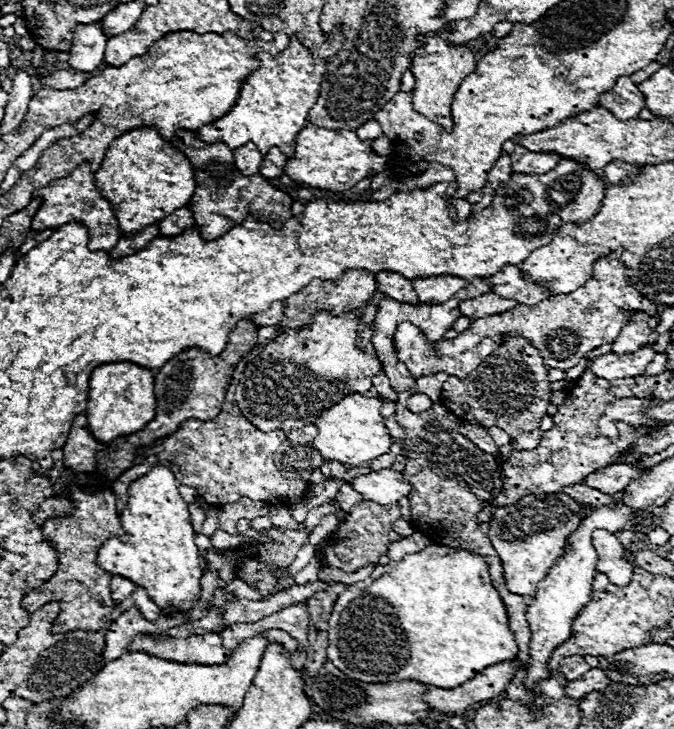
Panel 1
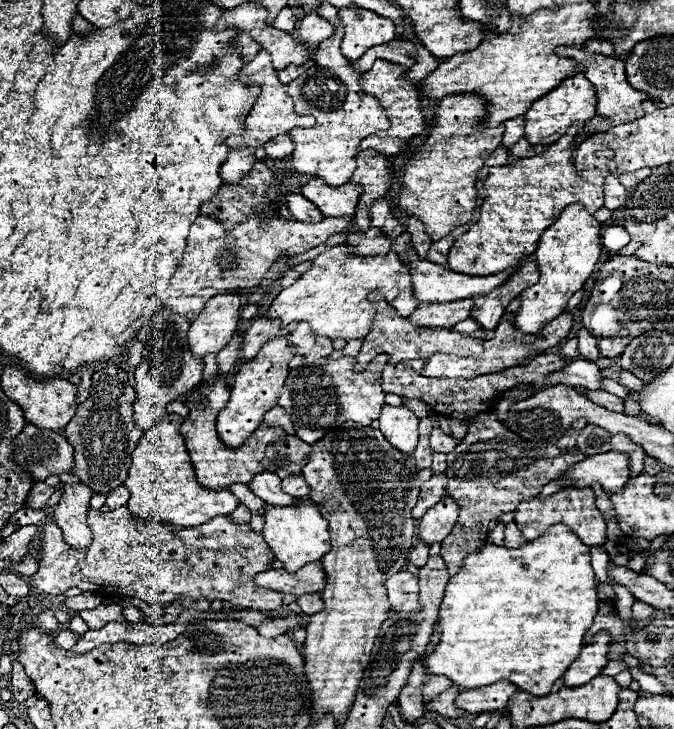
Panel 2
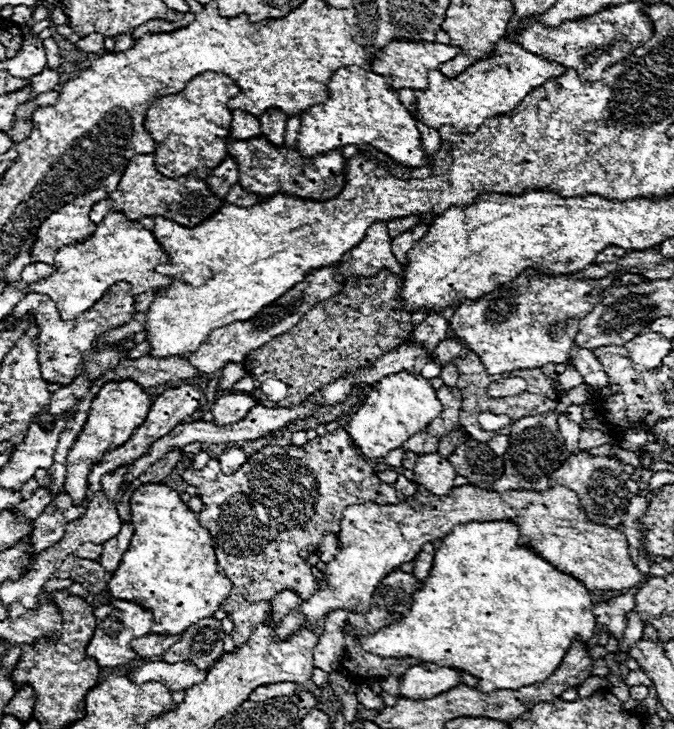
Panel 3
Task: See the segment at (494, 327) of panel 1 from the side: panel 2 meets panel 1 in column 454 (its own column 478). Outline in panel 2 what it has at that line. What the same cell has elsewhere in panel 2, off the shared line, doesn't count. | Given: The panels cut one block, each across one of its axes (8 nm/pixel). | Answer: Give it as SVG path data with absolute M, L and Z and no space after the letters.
M380 302L380 310L374 318L374 326L364 338L362 350L358 354L358 362L354 366L356 372L364 370L370 360L374 360L378 354L388 354L390 362L404 362L404 360L418 360L418 358L430 358L436 352L450 352L450 354L460 354L460 356L472 356L472 354L482 354L484 352L484 340L482 338L472 338L472 336L462 336L458 332L452 332L448 328L440 326L416 326L408 322L408 318L398 316L392 306L386 302Z

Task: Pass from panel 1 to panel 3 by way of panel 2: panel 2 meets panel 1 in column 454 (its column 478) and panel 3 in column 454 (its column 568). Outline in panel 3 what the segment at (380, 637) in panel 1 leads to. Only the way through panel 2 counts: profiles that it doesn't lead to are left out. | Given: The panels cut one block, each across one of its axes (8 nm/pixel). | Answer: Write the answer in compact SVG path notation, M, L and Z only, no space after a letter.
M496 520L496 522L472 522L472 524L462 524L456 526L444 540L442 546L436 550L434 554L434 570L430 570L430 578L422 584L422 588L418 592L414 592L412 596L412 608L402 616L402 620L378 630L372 636L362 636L358 638L360 644L364 646L366 652L372 652L376 656L414 656L420 658L424 662L434 662L438 666L460 666L460 670L470 672L478 678L478 688L490 692L490 690L518 690L522 686L528 684L536 684L536 682L544 682L550 674L554 674L554 670L560 666L564 654L568 652L570 644L574 640L580 642L588 642L594 636L596 630L596 618L592 614L594 602L590 598L590 592L586 590L586 586L582 582L578 582L574 576L560 572L558 568L554 568L550 562L546 562L542 556L538 556L532 548L518 544L520 538L520 526L514 520Z

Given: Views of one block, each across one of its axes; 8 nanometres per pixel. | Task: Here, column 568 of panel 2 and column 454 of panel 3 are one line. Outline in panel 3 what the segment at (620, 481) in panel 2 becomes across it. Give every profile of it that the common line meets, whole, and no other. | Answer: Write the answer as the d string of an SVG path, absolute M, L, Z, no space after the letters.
M422 454L414 468L414 482L436 496L446 496L454 488L456 470L450 462L436 454Z

